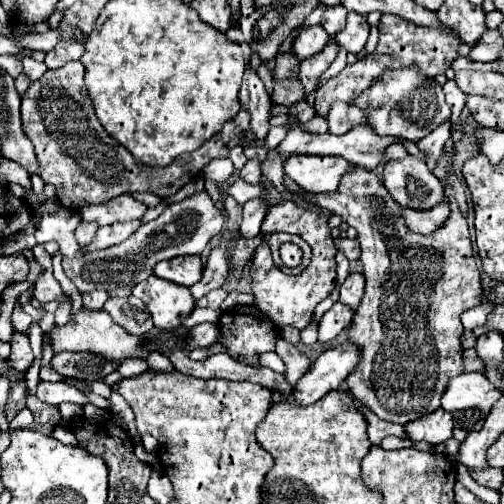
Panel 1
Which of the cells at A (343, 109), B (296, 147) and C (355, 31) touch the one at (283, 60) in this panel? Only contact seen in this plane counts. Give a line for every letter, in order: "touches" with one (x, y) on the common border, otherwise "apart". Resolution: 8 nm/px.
A: apart
B: apart
C: apart

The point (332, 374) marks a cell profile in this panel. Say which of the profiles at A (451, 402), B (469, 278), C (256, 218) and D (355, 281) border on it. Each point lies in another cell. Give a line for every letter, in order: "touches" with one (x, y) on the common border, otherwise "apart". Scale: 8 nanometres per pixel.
A: apart
B: touches (357, 362)
C: apart
D: apart

